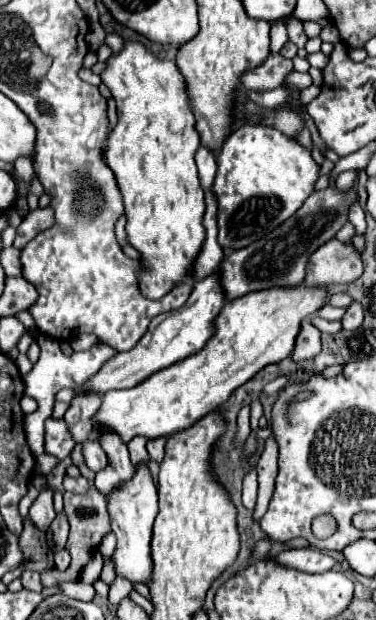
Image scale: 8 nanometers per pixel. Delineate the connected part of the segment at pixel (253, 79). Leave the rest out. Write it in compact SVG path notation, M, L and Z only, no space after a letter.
M269 56L263 66L255 68L255 70L249 70L249 74L245 74L245 78L241 82L247 90L257 90L257 88L275 90L277 86L283 84L285 76L291 70L293 70L293 62L289 58Z

